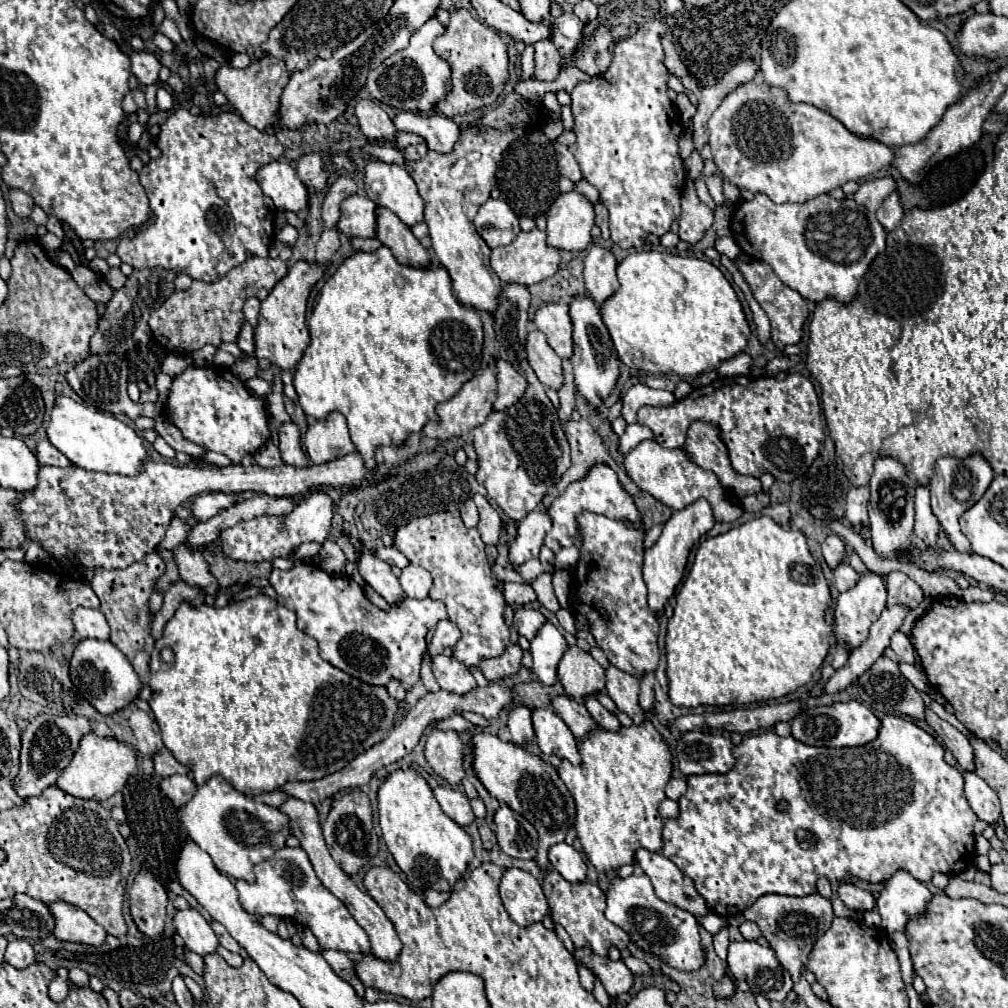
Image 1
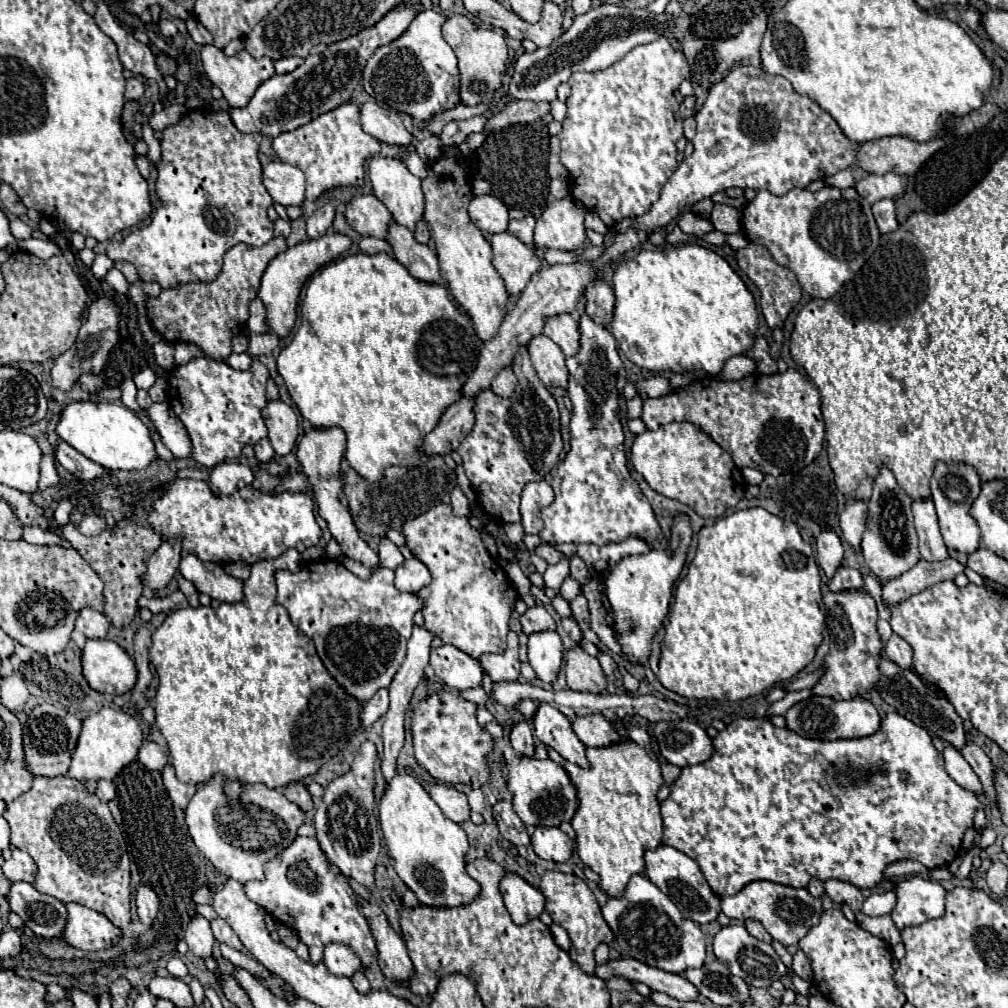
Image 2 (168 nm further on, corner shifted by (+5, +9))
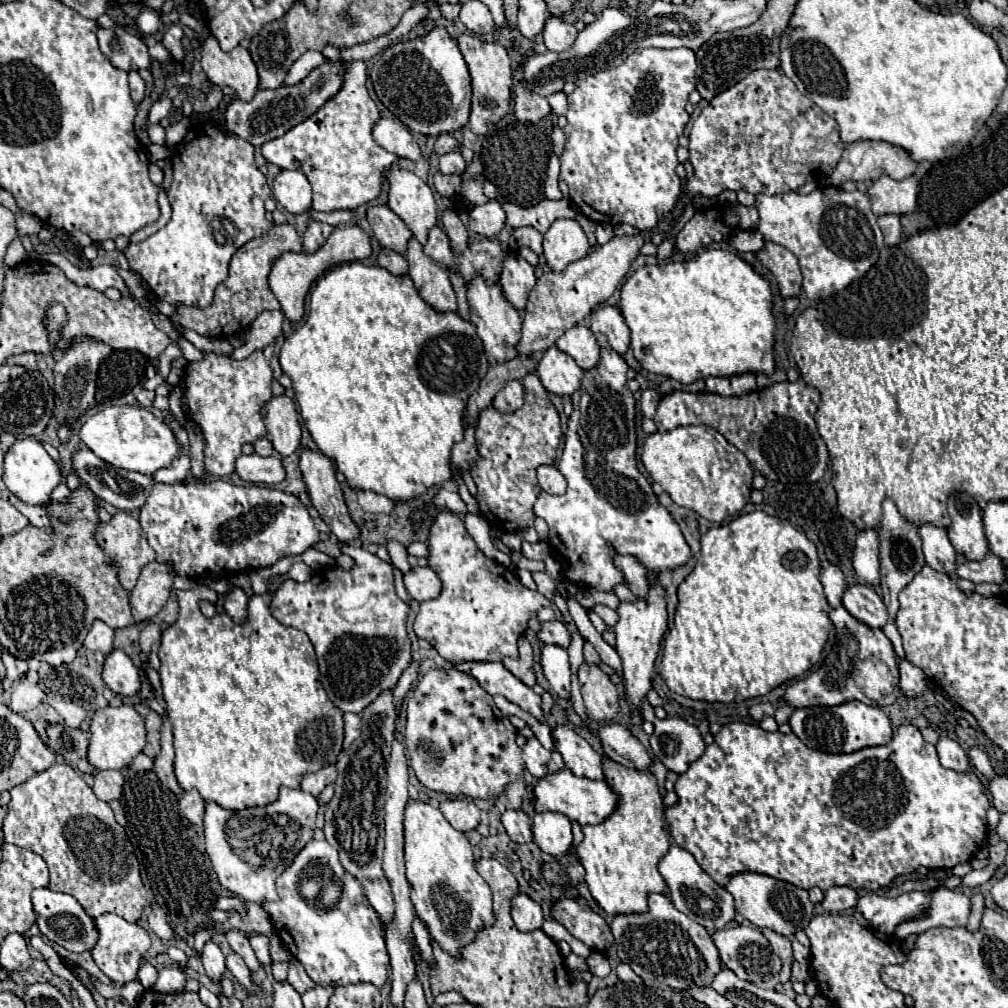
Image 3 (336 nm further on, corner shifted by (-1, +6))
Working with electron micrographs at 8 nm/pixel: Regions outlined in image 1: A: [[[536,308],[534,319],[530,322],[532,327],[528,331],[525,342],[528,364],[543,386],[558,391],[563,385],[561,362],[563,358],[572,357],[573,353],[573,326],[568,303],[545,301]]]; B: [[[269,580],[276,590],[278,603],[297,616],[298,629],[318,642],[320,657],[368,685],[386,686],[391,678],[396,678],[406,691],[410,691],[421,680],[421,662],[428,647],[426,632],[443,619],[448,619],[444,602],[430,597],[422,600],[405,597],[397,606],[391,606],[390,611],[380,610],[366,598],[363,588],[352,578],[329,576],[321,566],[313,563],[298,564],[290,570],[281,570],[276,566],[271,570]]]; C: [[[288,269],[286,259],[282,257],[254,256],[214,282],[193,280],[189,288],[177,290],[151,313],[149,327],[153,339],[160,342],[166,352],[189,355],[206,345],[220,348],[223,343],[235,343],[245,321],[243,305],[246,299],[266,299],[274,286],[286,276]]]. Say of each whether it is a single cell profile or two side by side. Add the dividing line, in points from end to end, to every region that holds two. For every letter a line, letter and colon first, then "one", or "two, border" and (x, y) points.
A: two, border (531, 327), (538, 329), (545, 336), (549, 346), (562, 359)
B: one
C: one

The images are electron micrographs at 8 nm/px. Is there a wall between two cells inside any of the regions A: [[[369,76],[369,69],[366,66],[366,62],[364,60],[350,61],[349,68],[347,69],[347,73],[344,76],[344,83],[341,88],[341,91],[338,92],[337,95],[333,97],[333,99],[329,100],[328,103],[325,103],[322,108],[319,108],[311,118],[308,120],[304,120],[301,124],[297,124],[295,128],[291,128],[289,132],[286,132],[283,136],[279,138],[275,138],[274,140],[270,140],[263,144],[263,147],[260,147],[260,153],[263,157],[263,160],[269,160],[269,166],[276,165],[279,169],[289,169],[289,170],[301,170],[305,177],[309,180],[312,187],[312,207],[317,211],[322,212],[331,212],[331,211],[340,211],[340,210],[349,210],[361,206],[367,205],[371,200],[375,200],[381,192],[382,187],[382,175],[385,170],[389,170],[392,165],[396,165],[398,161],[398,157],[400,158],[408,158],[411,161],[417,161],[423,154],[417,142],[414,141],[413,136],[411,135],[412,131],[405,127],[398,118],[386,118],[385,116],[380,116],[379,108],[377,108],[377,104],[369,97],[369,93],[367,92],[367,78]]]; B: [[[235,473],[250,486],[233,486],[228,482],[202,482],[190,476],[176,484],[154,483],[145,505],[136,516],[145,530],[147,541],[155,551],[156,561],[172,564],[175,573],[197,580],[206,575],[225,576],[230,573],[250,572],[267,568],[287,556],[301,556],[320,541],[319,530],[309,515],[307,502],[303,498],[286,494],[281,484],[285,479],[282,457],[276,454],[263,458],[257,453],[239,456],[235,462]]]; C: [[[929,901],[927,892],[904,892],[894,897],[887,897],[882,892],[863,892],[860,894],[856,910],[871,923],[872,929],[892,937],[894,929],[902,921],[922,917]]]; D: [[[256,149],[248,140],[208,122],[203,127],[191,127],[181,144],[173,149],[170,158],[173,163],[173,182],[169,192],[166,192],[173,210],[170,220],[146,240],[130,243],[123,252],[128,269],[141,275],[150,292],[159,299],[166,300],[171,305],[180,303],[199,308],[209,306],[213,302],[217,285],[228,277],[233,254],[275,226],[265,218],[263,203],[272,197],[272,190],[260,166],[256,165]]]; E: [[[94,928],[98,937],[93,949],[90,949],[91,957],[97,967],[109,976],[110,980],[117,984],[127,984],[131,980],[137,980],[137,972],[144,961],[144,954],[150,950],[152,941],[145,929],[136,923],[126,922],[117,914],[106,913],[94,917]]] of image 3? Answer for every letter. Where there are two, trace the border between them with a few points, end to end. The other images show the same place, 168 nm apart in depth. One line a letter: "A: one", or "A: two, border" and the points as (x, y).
A: two, border (380, 116), (372, 126), (371, 136), (397, 157)
B: two, border (251, 484), (274, 485), (278, 487)
C: one
D: one
E: one

